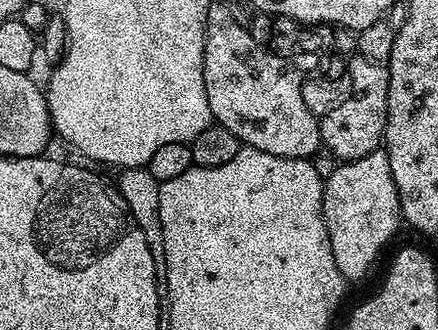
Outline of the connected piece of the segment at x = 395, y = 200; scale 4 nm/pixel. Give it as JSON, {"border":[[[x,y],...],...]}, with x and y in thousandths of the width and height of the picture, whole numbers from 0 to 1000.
{"border":[[[858,452],[854,461],[845,461],[836,473],[826,473],[817,485],[806,491],[776,491],[769,500],[769,515],[758,530],[747,530],[740,539],[740,676],[749,694],[749,712],[753,715],[753,752],[763,764],[763,800],[772,800],[772,824],[797,858],[813,855],[820,842],[831,842],[840,830],[840,815],[858,794],[858,779],[877,758],[877,742],[895,721],[895,706],[902,703],[911,685],[918,685],[918,652],[913,645],[913,597],[909,594],[909,570],[900,558],[900,533],[890,521],[890,485],[874,452]]]}

